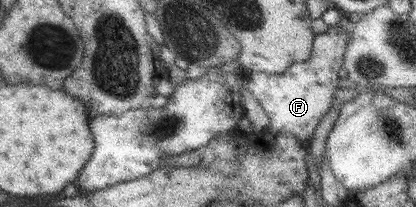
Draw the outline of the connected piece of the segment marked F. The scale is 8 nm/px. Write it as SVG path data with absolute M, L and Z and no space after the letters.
M342 27L329 29L315 35L311 55L304 62L293 63L280 75L252 72L244 89L248 90L268 116L268 130L282 135L293 135L306 142L311 138L318 122L328 113L338 90L338 69L343 64L343 54L348 44L348 33Z

